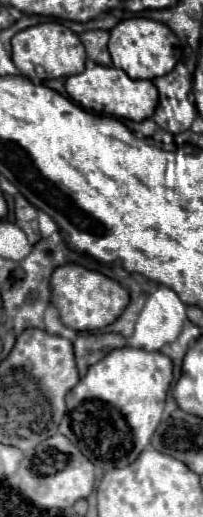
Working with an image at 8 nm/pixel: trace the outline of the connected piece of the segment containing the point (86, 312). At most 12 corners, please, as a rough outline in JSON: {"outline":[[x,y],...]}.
{"outline":[[72,263],[52,273],[52,305],[74,331],[114,323],[118,281]]}

